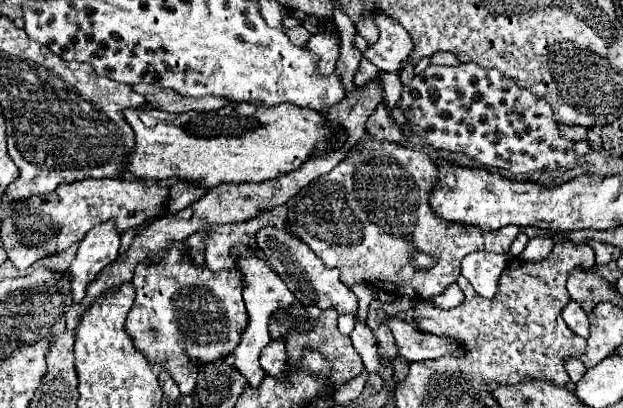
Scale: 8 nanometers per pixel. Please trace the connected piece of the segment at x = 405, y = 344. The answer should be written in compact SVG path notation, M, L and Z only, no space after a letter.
M387 316L385 324L389 326L401 356L407 358L409 362L433 360L433 358L439 358L439 356L449 354L449 352L453 352L457 356L461 354L461 344L459 342L419 332L411 324L407 324L407 322L403 322L395 316Z

